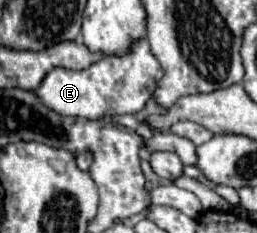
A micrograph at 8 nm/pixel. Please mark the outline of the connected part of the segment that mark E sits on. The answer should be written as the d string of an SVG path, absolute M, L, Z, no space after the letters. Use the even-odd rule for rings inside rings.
M142 38L132 44L130 54L126 56L106 56L86 70L64 70L56 68L46 74L44 82L36 90L42 102L64 116L80 116L80 118L104 118L114 114L136 114L140 112L148 100L152 100L158 82L164 78L164 70L150 52L148 40Z

